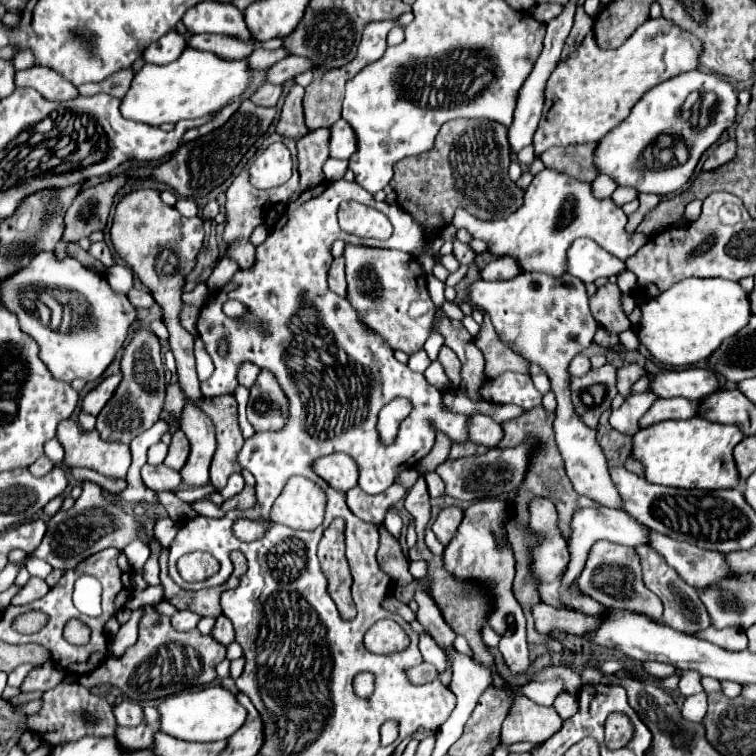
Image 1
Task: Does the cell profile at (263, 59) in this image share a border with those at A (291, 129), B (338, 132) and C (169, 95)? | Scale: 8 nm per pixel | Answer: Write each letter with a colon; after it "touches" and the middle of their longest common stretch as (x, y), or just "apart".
A: apart
B: apart
C: touches (248, 64)

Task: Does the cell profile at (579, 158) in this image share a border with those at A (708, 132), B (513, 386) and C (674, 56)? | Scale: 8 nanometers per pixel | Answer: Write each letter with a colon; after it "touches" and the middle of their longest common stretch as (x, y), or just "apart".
A: touches (593, 159)
B: apart
C: touches (568, 145)

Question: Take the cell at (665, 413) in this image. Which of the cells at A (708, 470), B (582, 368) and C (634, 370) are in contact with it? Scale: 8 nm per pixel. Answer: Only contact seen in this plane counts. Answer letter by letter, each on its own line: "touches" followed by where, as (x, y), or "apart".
A: touches (666, 420)
B: apart
C: apart

